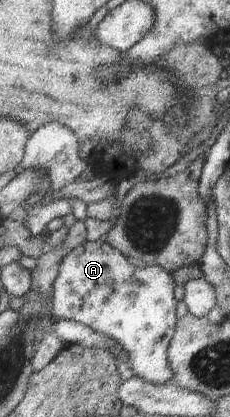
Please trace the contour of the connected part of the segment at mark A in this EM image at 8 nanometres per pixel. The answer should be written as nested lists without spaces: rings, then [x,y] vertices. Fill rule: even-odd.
[[[87,241],[61,263],[50,300],[51,323],[73,320],[115,340],[129,354],[133,375],[157,386],[174,382],[169,348],[176,334],[175,280],[162,267],[136,268],[109,242]]]

